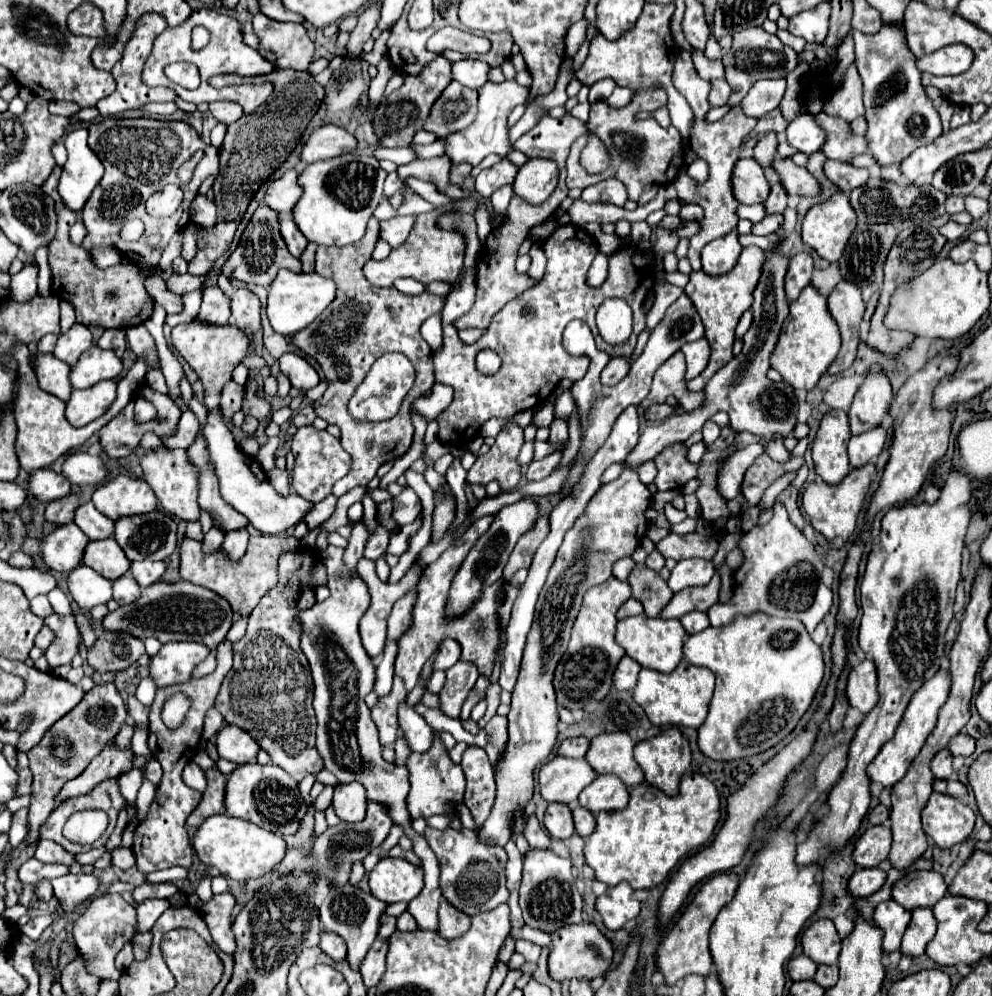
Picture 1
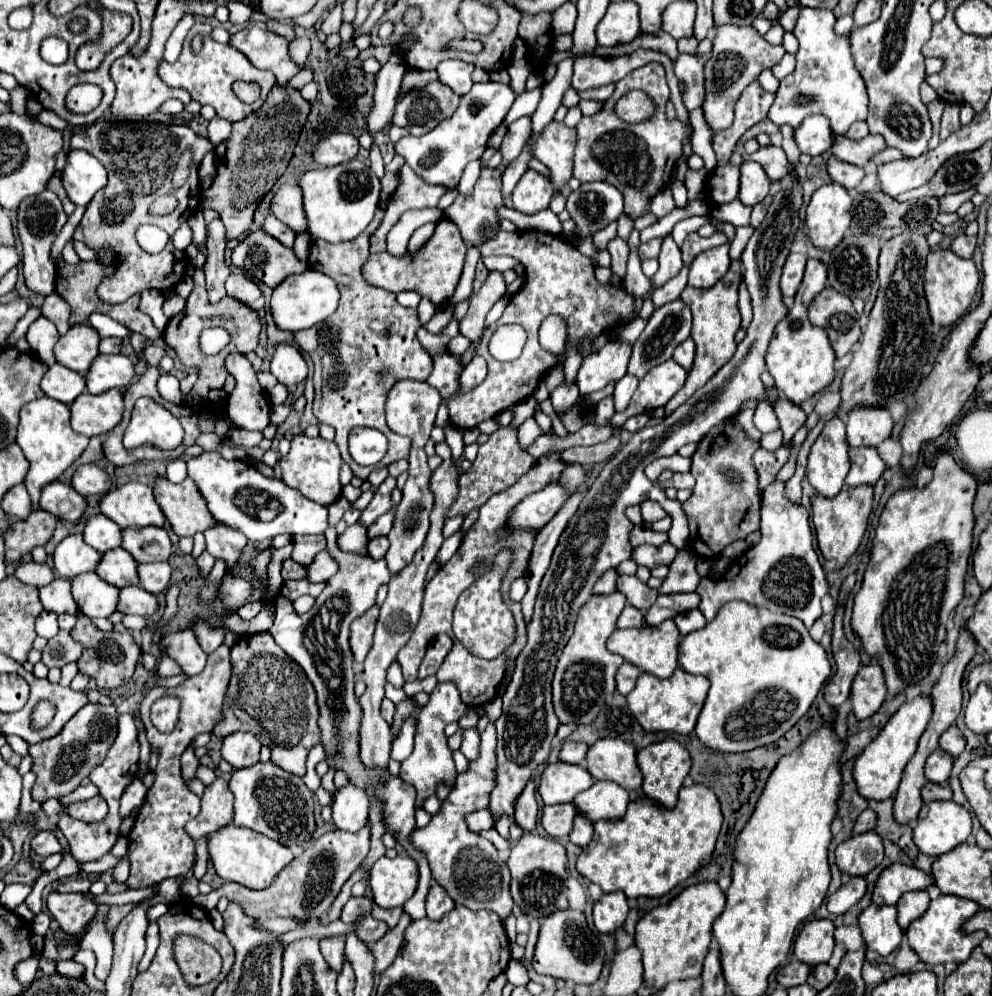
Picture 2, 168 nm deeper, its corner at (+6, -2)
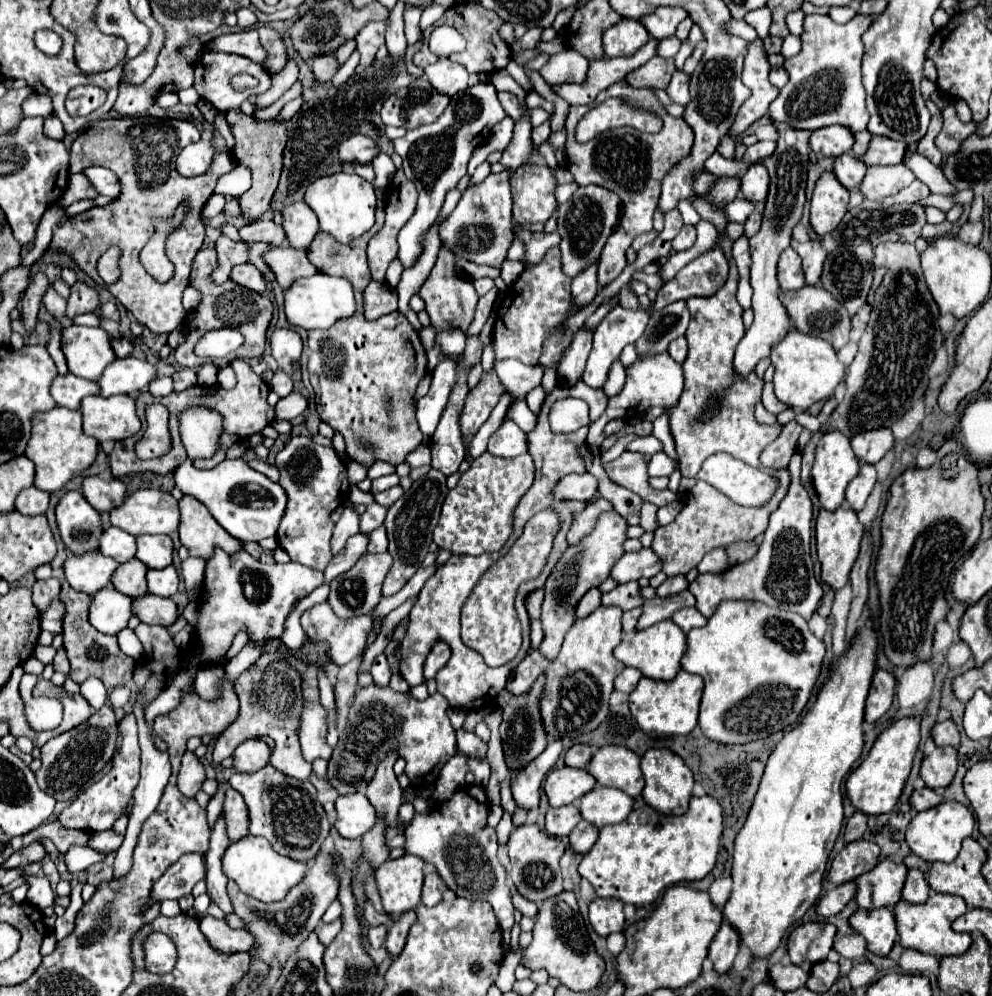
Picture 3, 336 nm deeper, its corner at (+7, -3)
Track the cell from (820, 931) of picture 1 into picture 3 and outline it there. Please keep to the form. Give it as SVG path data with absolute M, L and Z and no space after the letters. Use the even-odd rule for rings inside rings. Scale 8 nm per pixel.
M806 922L796 926L788 938L788 956L794 964L816 964L824 962L832 940L836 934L836 926L830 922Z

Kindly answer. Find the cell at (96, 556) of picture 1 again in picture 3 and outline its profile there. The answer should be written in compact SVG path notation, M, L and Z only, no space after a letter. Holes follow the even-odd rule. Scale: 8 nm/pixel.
M132 558L116 568L116 574L112 576L112 586L130 598L142 596L146 594L146 572L148 568L138 558Z

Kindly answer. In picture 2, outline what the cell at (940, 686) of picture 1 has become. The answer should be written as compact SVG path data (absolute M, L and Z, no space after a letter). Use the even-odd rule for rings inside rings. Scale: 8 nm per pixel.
M921 695L913 701L905 701L897 713L887 721L887 725L881 729L881 733L865 747L865 751L857 757L855 767L853 767L853 779L857 783L857 791L861 797L865 799L875 799L875 801L883 801L895 795L899 781L901 781L901 773L907 765L907 761L913 757L915 749L917 749L917 741L923 735L929 719L931 719L931 697Z

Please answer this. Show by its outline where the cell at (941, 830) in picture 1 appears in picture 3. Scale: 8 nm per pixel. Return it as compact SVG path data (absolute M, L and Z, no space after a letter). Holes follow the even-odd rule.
M942 802L934 808L928 808L916 814L916 818L908 826L906 842L914 854L918 854L928 862L936 862L936 860L952 862L960 852L962 840L972 834L972 828L974 828L974 816L966 806L958 802Z

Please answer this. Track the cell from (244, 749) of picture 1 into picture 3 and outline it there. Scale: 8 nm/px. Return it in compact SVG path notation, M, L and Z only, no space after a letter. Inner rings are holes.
M260 738L244 740L232 754L234 758L234 770L236 772L256 772L268 764L270 748Z

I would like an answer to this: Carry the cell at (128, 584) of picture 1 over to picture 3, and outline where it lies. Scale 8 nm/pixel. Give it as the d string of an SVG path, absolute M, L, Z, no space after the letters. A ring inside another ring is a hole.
M144 594L132 600L132 614L138 616L144 624L168 626L176 620L178 608L170 598L160 598L156 594Z

